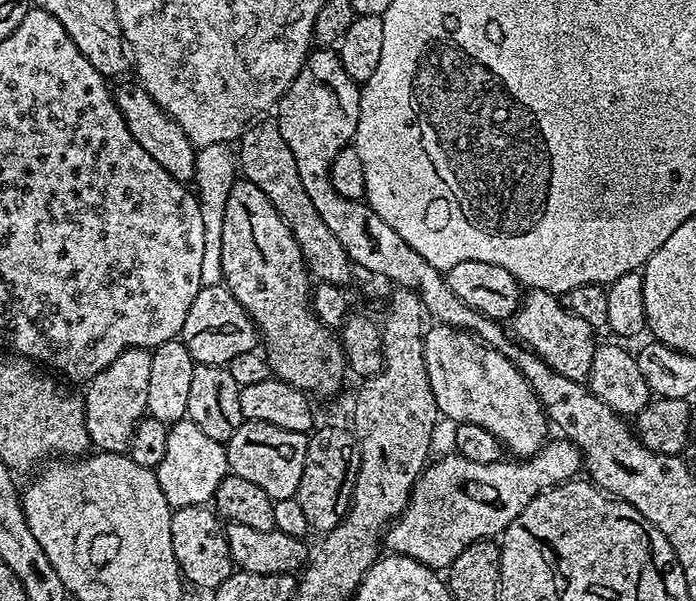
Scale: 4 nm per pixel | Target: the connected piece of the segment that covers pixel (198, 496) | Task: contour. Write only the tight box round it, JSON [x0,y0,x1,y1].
[154,418,229,510]

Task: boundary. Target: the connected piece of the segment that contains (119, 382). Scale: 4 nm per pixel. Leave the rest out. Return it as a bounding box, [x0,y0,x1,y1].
[82,348,151,453]

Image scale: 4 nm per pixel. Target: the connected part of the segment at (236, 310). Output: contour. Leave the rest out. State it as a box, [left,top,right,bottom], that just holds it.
[179,282,258,366]

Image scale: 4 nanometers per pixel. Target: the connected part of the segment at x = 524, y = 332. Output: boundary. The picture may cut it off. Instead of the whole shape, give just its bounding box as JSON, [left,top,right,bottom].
[510,288,598,381]

